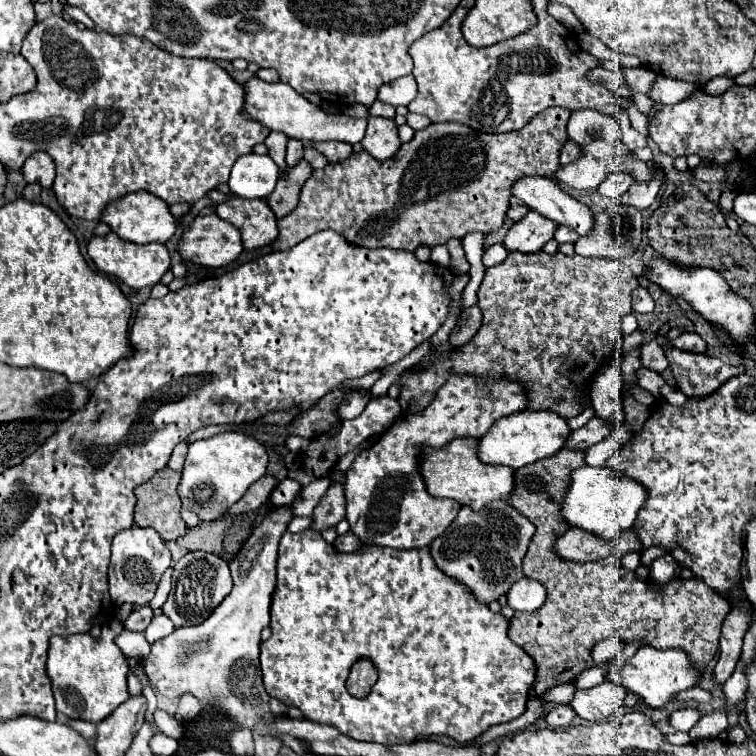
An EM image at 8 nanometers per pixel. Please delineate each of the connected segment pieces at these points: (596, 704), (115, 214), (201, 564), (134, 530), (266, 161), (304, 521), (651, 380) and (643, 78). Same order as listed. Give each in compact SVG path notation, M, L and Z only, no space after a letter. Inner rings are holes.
M604 681L592 689L584 689L584 691L576 691L570 707L574 709L574 713L586 721L602 721L608 719L624 701L626 693L614 685L612 681Z
M128 193L126 197L112 201L106 207L106 213L100 217L100 221L106 223L118 237L132 243L140 243L140 245L154 243L154 241L166 243L176 231L176 219L168 211L168 205L150 193Z
M190 551L176 565L172 573L172 591L162 611L172 619L176 627L184 625L200 625L210 613L218 607L218 603L232 591L232 577L228 563L214 553L206 551Z
M128 527L112 539L112 559L110 559L110 597L116 605L134 603L146 605L158 589L162 573L170 567L170 551L152 527Z
M242 155L234 163L228 179L228 189L242 199L268 197L280 177L278 165L268 155Z
M294 517L288 525L288 531L298 533L309 529L312 523L310 517Z
M638 369L638 385L642 389L648 389L654 397L660 397L662 395L662 387L666 385L664 379L660 377L660 373L656 371L650 371L650 369Z
M636 67L636 69L624 69L624 77L634 93L650 93L650 85L658 79L658 73L646 67Z

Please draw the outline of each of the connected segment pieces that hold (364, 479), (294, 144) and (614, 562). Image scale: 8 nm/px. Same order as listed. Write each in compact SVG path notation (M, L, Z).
M450 375L436 399L420 415L398 419L380 439L364 449L344 479L346 521L362 545L414 549L428 547L434 537L444 533L460 511L460 503L428 495L418 473L420 445L442 447L456 437L482 437L498 417L526 409L526 391L508 379L478 379L470 375Z
M289 138L286 148L286 163L288 164L284 173L287 173L303 157L303 144L300 140Z
M562 449L554 457L548 457L546 461L536 461L532 465L516 469L514 489L508 497L508 503L536 525L536 533L530 541L528 555L524 557L524 575L540 581L548 591L546 603L538 611L514 613L514 617L510 619L510 627L508 627L508 635L512 637L512 641L520 645L536 663L536 681L530 693L542 695L550 687L556 687L568 681L572 683L582 671L594 667L592 647L598 641L610 639L610 637L620 637L626 643L628 641L648 641L648 645L656 649L678 647L690 657L690 661L698 669L704 671L718 653L722 621L730 613L730 603L726 597L718 595L698 577L692 577L688 581L672 579L668 585L654 585L650 581L640 581L632 571L624 571L620 567L620 555L610 555L606 559L592 561L592 563L574 563L574 561L564 561L554 553L554 541L562 533L568 531L566 521L560 517L560 505L562 505L562 495L570 483L570 469L578 469L578 465L584 465L584 451Z

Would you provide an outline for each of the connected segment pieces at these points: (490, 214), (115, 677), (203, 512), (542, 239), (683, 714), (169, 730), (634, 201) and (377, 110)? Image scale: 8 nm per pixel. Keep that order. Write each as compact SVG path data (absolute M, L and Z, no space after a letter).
M544 109L522 129L500 135L480 133L460 123L430 123L426 129L416 131L414 141L404 143L400 151L388 161L378 161L362 151L352 153L340 163L328 163L324 169L316 169L308 177L300 191L298 207L278 221L280 235L274 241L274 249L290 249L304 237L310 237L324 229L340 233L352 245L368 249L394 247L410 253L414 253L422 245L436 247L452 237L462 239L472 231L498 231L510 207L510 185L516 179L524 175L554 177L554 171L560 167L560 149L568 141L568 117L568 109Z
M112 619L110 623L104 625L100 639L92 639L88 633L50 639L46 667L48 677L52 679L56 711L66 715L68 719L100 723L128 699L126 675L130 667L128 659L114 643L114 637L122 629L124 629L122 623L118 619Z
M222 433L188 447L178 493L182 507L196 513L202 521L214 521L228 513L228 509L246 493L246 489L267 473L269 458L264 445L244 433Z
M530 211L526 217L516 221L508 229L502 243L508 251L538 253L554 237L556 227L558 225L554 221L550 221L548 217L542 217L536 211Z
M692 707L674 711L674 713L668 717L670 725L674 727L674 731L690 731L690 729L696 725L698 719L700 719L700 713L698 713L696 709L692 709Z
M156 711L154 717L156 717L156 725L160 727L160 731L162 731L164 735L168 735L168 737L172 737L172 739L176 739L176 741L180 741L180 739L184 737L182 725L180 725L172 715L168 715L168 713L164 713L164 711Z
M658 173L656 177L658 177L656 181L634 183L634 185L632 185L632 187L620 197L620 203L632 207L638 207L638 209L648 209L648 207L654 203L660 185L664 183L664 173Z
M376 101L376 103L369 108L369 114L384 118L394 118L396 116L396 111L395 107L392 105L382 103L382 101Z

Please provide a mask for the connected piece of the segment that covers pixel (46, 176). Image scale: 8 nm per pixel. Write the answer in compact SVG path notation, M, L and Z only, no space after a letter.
M36 151L24 161L24 179L26 183L40 183L42 187L52 187L54 183L54 161L48 153Z

